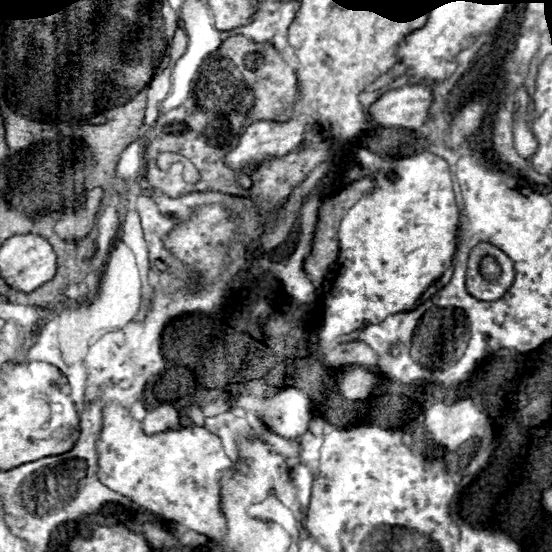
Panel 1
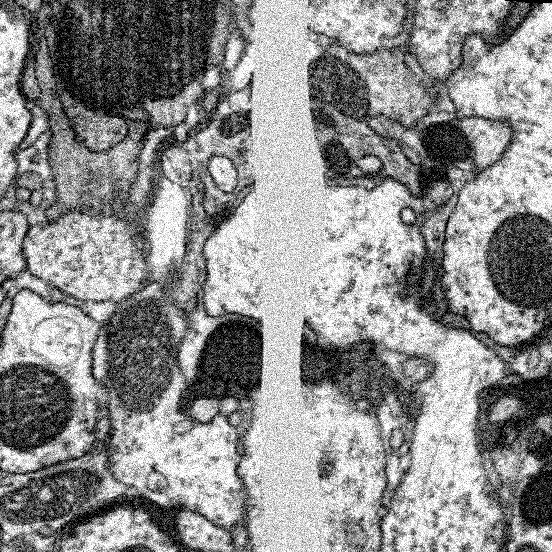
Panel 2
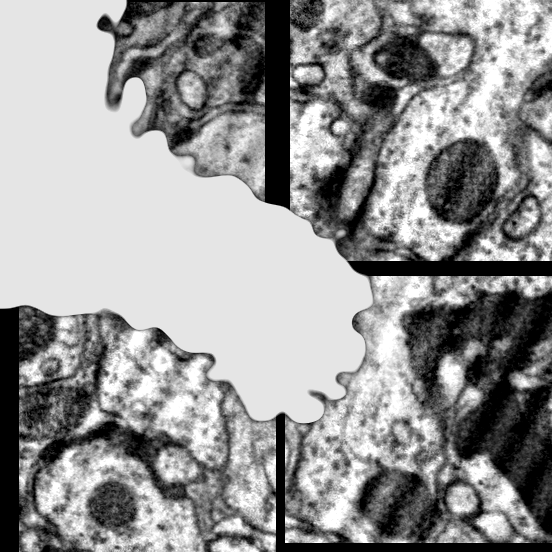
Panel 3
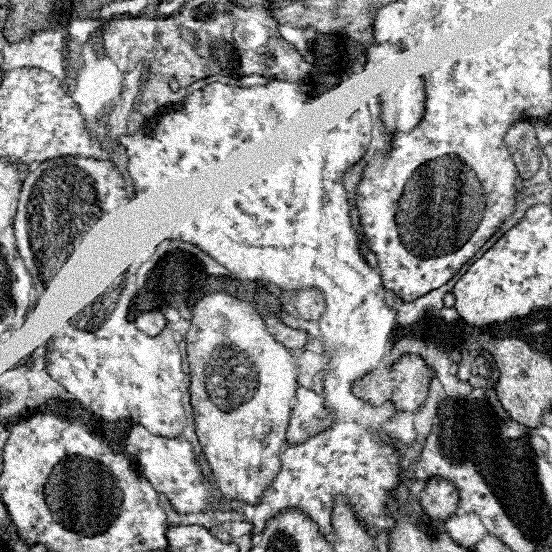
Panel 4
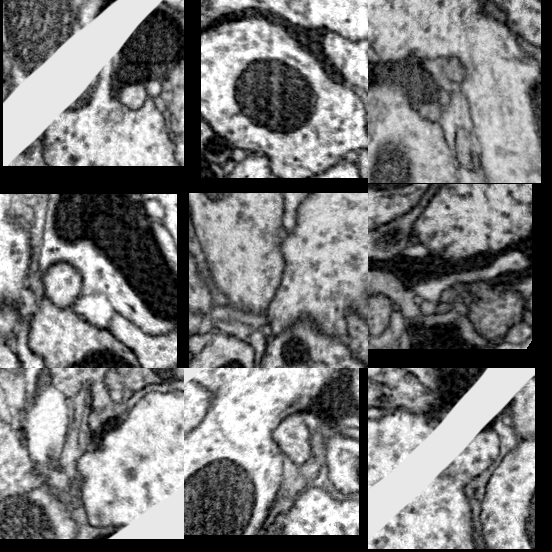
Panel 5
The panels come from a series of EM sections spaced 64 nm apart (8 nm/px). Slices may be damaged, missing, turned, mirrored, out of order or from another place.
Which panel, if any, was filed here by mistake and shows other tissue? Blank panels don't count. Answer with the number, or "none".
none

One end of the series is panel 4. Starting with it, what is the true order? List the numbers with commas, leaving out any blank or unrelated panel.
4, 5, 2, 3, 1

